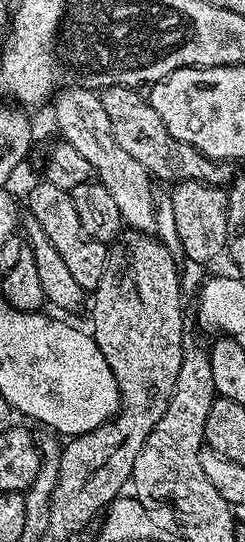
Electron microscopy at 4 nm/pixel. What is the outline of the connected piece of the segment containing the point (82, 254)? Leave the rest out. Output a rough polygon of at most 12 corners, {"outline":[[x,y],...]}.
{"outline":[[40,180],[30,217],[57,248],[69,276],[94,292],[108,243],[81,228],[71,191]]}

